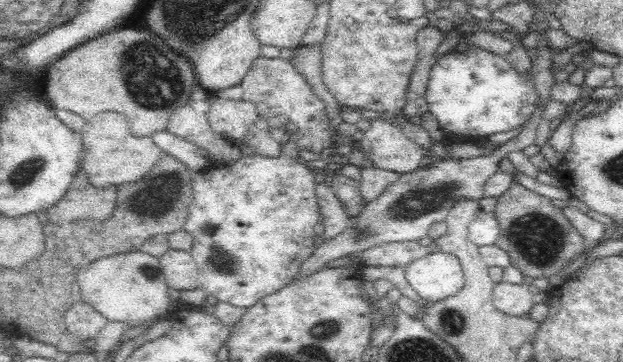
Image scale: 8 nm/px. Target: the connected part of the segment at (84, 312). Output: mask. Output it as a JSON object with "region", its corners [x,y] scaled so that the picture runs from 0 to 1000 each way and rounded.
{"region":[[[127,829],[103,862],[103,890],[125,945],[146,948],[173,884],[144,840]]]}

